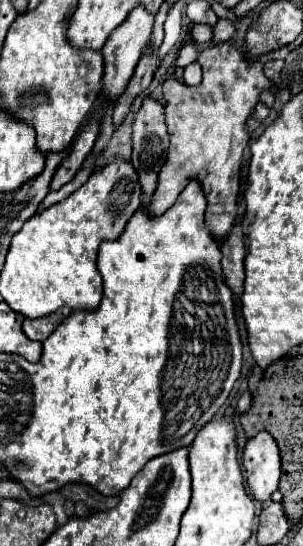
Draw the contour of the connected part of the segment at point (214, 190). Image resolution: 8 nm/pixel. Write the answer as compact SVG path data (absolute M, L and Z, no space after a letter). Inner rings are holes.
M218 43L208 47L206 51L200 53L200 65L202 65L202 81L196 87L188 87L176 79L164 81L164 113L166 113L166 125L170 133L170 147L168 147L168 157L164 167L160 169L158 175L158 187L146 207L150 217L162 215L166 211L166 205L172 205L182 189L190 181L198 181L204 197L206 197L206 229L222 243L226 235L230 235L236 219L238 219L238 191L240 191L240 163L242 163L242 153L244 147L250 141L250 133L246 131L246 121L254 113L254 107L260 99L260 93L264 89L272 89L272 81L264 75L264 65L260 61L248 63L240 51L226 51L226 43Z

